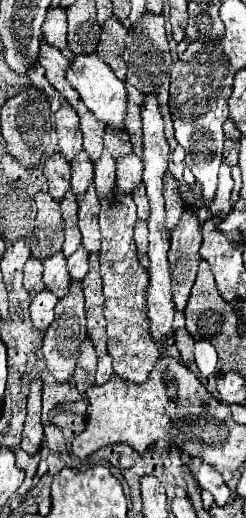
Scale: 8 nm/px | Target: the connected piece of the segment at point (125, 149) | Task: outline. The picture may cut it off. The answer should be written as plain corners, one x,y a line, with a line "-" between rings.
107,127
105,131
105,149
115,157
123,157
123,155
129,155
133,149
131,149
131,141
129,141
129,135
125,131
115,131
113,127

